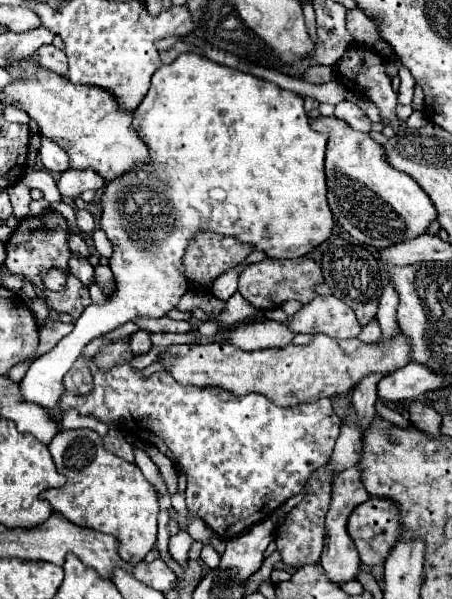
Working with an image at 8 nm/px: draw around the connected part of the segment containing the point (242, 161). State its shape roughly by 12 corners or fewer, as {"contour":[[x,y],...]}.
{"contour":[[183,53],[133,113],[153,169],[109,181],[117,291],[35,359],[83,347],[187,291],[193,233],[271,259],[333,233],[303,99]]}

